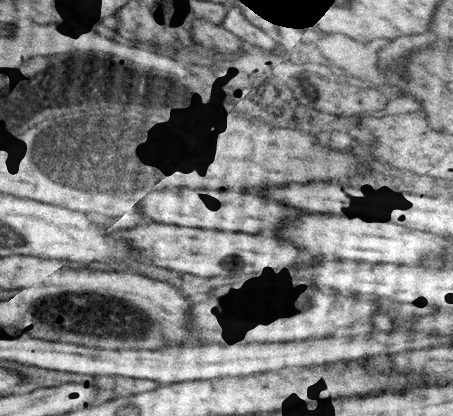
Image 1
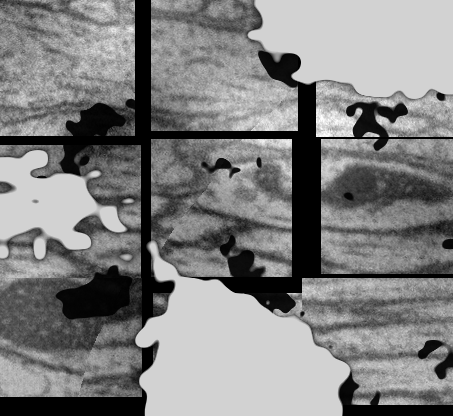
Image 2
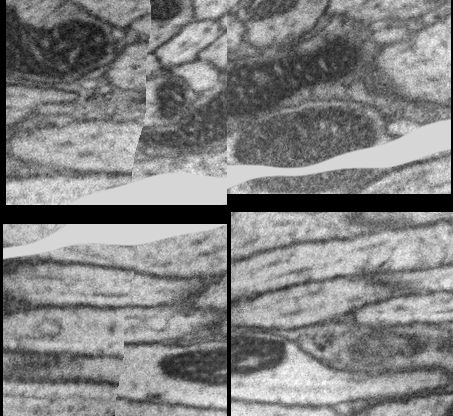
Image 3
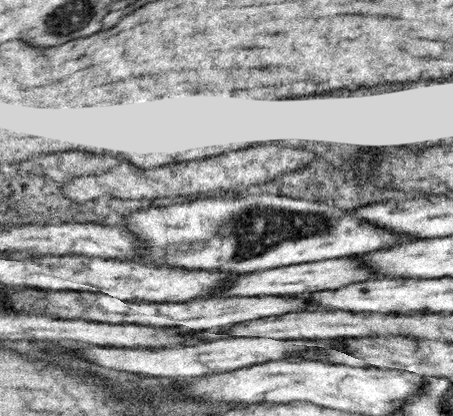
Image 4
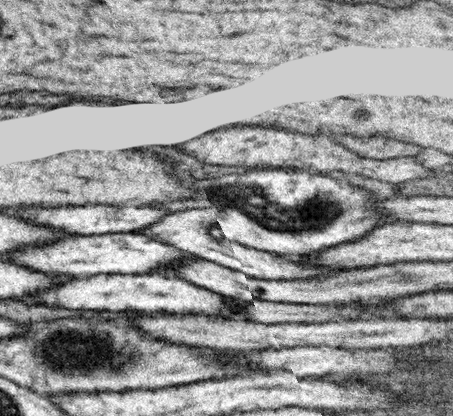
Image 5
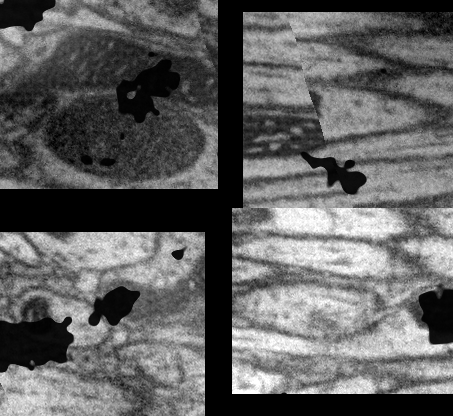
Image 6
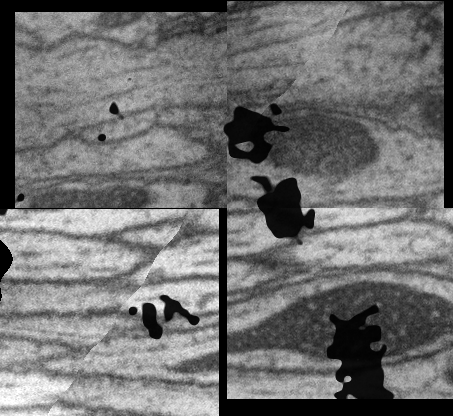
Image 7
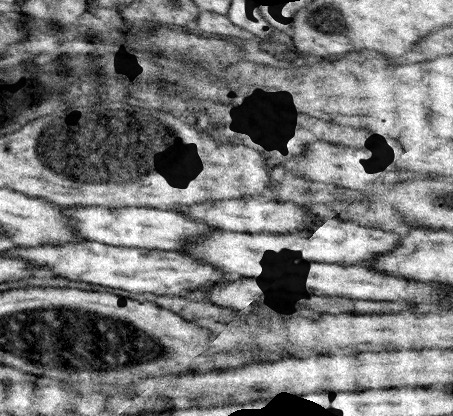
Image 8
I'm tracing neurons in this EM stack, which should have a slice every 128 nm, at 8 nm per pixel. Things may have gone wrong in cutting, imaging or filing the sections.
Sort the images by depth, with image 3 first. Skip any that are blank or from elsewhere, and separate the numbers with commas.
3, 6, 1, 8, 7, 2, 5, 4

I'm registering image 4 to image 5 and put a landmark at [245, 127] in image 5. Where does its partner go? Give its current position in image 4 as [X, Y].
[212, 151]

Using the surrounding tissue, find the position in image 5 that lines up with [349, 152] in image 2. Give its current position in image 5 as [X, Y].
[314, 173]

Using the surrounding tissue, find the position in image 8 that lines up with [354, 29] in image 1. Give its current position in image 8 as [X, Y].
[327, 53]

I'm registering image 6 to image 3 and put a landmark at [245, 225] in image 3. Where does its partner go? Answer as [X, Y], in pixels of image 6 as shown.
[206, 184]

